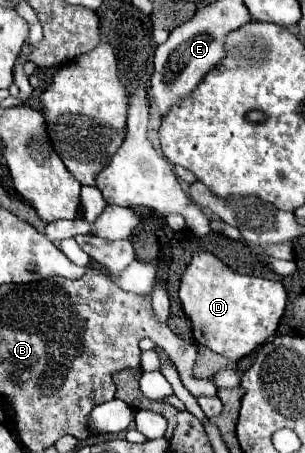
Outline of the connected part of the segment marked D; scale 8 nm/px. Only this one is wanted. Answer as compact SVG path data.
M201 252L191 258L181 276L179 300L193 324L195 342L237 364L275 334L287 304L287 292L275 280L233 272L215 254Z

